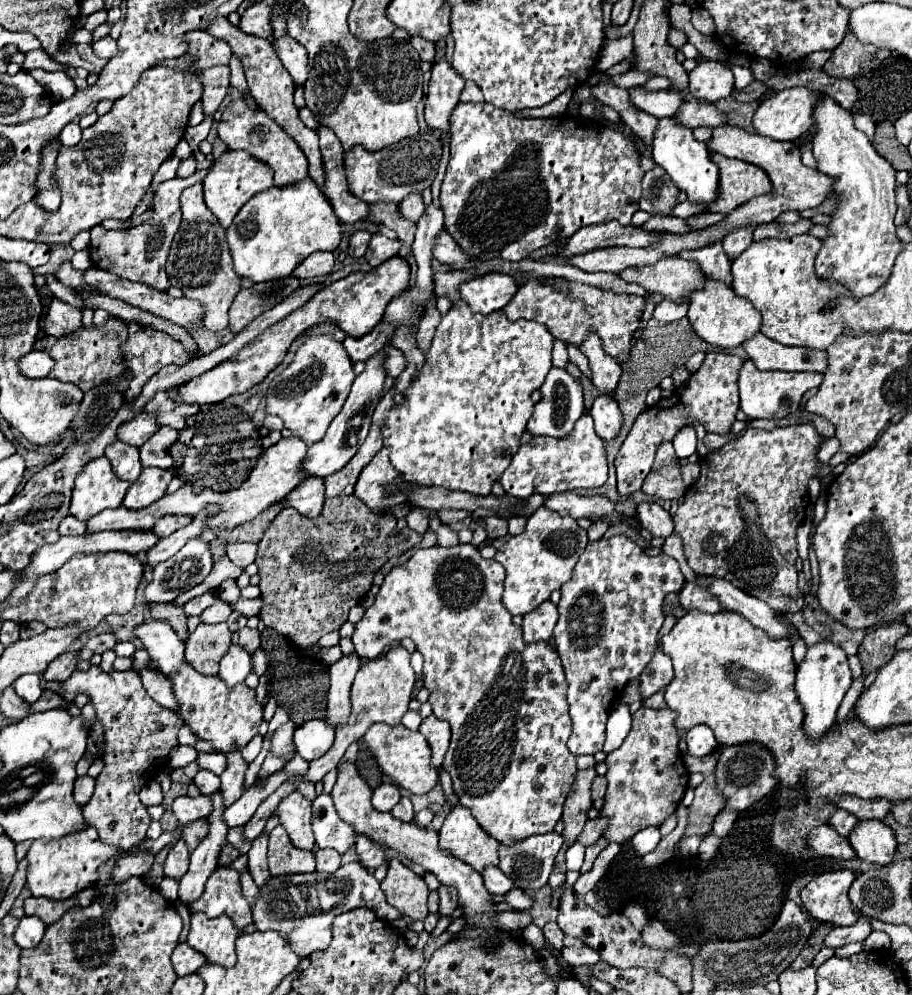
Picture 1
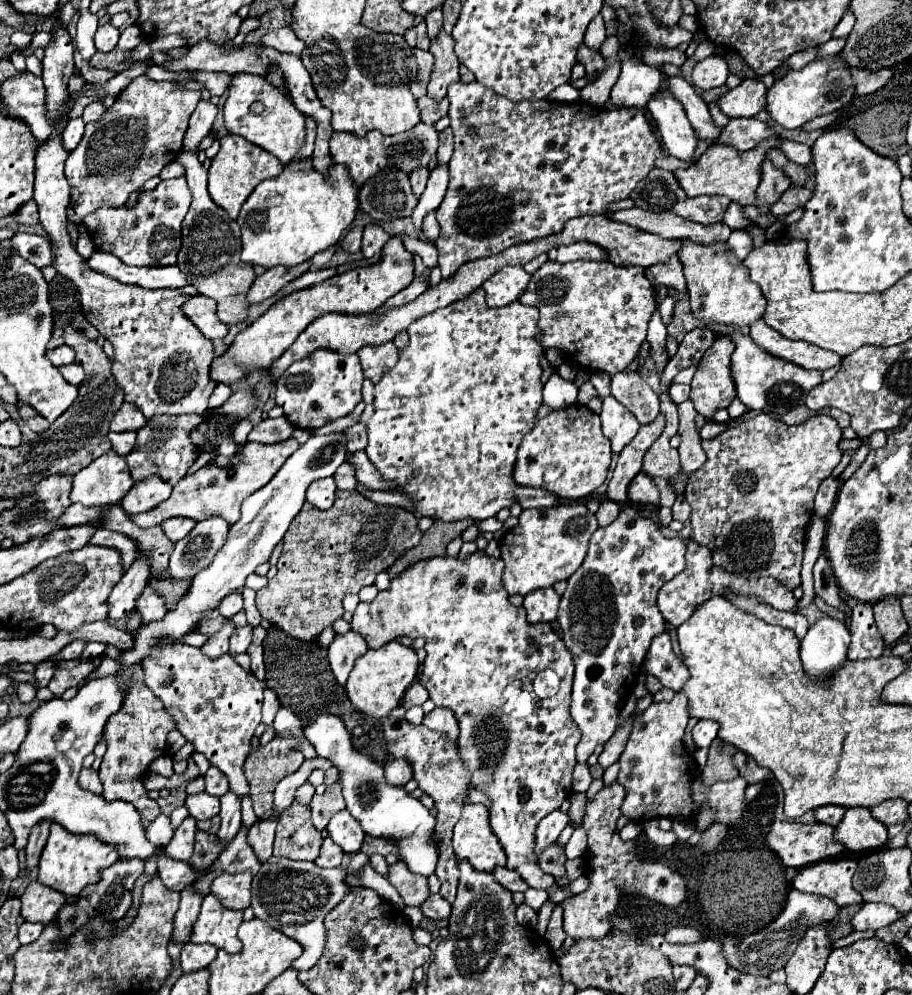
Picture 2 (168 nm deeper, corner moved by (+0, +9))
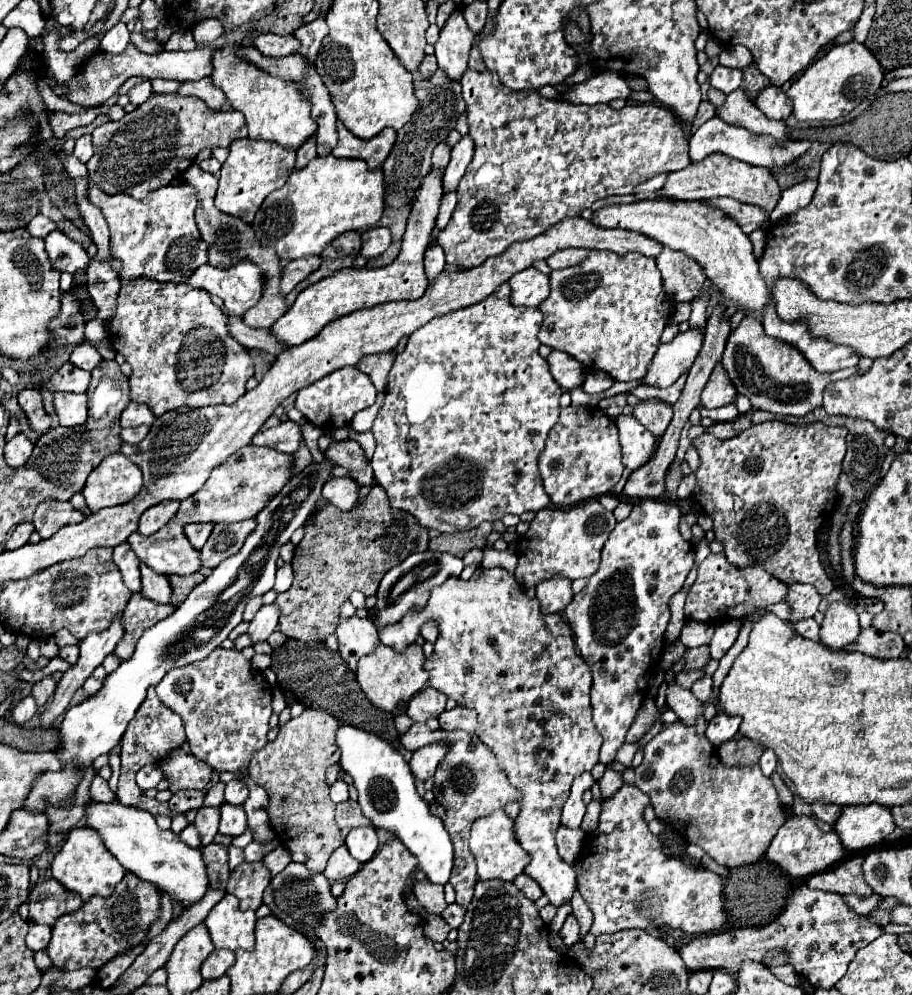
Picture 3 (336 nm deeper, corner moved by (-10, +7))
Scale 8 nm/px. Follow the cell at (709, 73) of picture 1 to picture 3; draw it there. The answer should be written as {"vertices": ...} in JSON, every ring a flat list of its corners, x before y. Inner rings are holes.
{"vertices":[[719,65,719,67,715,67,715,71,711,73,709,81,711,81,711,87,715,87,715,89,719,89,719,91,723,91,723,93,727,95,727,93,739,89,739,85,741,85,741,75,743,75,743,73,737,71,737,69,729,69,729,67]]}

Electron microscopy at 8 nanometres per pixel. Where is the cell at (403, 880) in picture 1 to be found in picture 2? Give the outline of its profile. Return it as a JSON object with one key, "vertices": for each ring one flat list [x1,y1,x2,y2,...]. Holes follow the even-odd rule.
{"vertices":[[403,861,389,865,387,881,399,891,405,905,421,905,429,897,427,877,409,871,409,867]]}

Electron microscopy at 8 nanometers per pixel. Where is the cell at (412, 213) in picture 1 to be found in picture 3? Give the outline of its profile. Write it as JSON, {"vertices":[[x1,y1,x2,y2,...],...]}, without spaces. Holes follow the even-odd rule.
{"vertices":[[441,141,433,151,433,167,445,169,449,165,449,159,451,159,451,147,445,141]]}

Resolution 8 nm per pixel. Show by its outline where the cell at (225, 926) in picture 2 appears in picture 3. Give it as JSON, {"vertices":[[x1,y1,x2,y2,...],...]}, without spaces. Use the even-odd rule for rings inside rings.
{"vertices":[[225,895,207,915,205,925,217,949,245,949,255,947,255,911,241,911,235,895]]}

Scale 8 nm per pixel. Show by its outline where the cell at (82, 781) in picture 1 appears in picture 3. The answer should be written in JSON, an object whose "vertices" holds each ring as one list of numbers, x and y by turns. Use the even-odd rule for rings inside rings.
{"vertices":[[97,775,95,781,91,783,91,797,93,797,95,801,99,801,99,803,111,803,111,801,115,801,115,793,109,789,107,781,101,779,99,775]]}

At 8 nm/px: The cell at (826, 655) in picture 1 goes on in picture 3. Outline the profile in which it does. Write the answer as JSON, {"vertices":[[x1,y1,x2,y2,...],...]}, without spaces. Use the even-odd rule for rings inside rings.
{"vertices":[[831,603,821,623,821,643,829,649,841,651,859,635,857,611,847,603]]}

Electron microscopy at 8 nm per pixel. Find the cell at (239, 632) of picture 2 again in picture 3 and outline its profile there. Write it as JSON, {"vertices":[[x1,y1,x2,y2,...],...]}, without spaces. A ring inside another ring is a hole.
{"vertices":[[263,605,255,619,249,623,249,635,251,639,257,641,267,641,267,637,277,629,279,623,279,607,277,605]]}

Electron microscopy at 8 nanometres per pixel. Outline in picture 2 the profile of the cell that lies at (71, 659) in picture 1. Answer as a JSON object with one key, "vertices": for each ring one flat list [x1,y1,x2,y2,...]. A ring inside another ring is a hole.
{"vertices":[[47,659,47,661,43,661,43,663,37,665,35,677,37,677,39,687,47,687,49,679,53,677,53,671,55,671,55,661,53,661,53,659]]}

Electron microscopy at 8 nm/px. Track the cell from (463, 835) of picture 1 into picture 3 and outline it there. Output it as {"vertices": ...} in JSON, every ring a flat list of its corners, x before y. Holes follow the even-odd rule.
{"vertices":[[497,809,495,813,475,821,469,843,471,843,471,853,475,855,475,861,477,861,479,879,483,879,483,881,501,879,501,881,511,883,517,875,523,873,523,869,527,867,531,857,529,857,529,853,523,851,523,847,515,839,517,837,513,833,513,821,507,817,507,813,503,809]]}

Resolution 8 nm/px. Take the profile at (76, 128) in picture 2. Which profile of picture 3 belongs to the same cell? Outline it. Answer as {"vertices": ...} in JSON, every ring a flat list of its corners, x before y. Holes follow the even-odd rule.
{"vertices":[[83,135,83,137,79,137,79,139,77,139,73,155,75,155,75,157,77,157,79,161,81,161,81,163,87,163,87,161,91,159,91,155,93,155,93,145,91,145,91,135]]}

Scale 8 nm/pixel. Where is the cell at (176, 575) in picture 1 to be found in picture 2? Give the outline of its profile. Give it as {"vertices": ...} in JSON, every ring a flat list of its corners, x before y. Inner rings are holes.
{"vertices":[[221,517,199,521,185,539,173,545,167,567,169,579,193,579,199,571,203,571,223,547,227,531,229,525]]}

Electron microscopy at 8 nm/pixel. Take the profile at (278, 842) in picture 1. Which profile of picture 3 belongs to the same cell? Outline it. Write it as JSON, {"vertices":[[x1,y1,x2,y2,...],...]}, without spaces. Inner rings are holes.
{"vertices":[[305,709,299,717,285,723,275,741,267,743,263,749,257,749,249,761,249,777,253,783,263,787,269,795,269,819,275,834,291,851,293,861,307,865,311,873,323,873,331,853,345,843,341,837,341,829,335,823,335,803,329,797,329,785,325,781,325,773,331,765,339,761,339,747,335,743,335,735,341,723,329,715,327,711]]}

